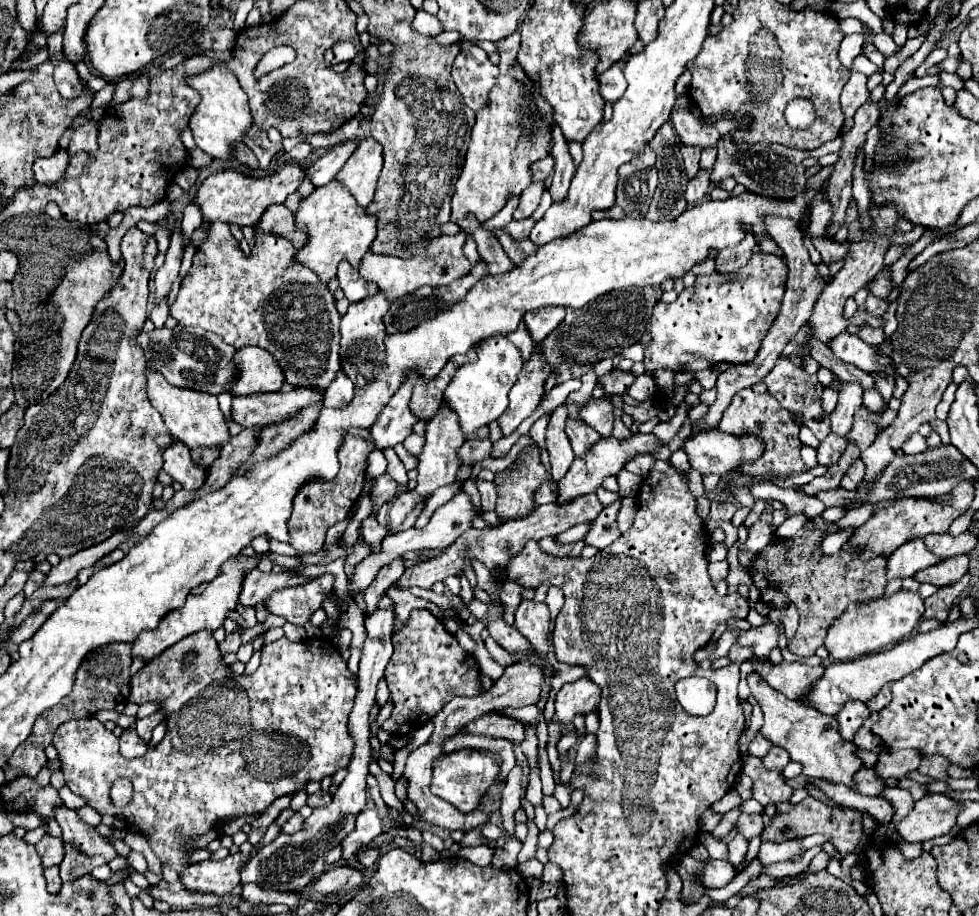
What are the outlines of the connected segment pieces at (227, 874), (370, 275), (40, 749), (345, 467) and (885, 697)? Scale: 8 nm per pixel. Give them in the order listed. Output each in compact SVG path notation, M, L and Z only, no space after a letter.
M272 822L270 828L266 830L262 842L256 844L254 850L248 856L238 852L238 854L230 854L228 858L218 860L218 862L204 860L204 862L190 864L180 874L180 882L184 882L188 892L204 892L204 894L226 896L228 892L232 892L240 884L240 866L244 864L244 860L248 860L252 854L256 854L258 846L272 842L278 834L280 834L280 826L276 822Z
M460 232L458 236L440 236L436 240L432 240L432 256L428 260L424 258L410 258L410 260L402 260L402 258L392 258L392 256L378 256L368 252L364 256L364 262L360 264L360 276L366 278L368 282L378 284L380 292L390 300L398 300L406 294L412 294L416 288L420 286L442 286L442 284L450 284L456 278L464 276L470 272L470 262L466 260L466 256L462 254L462 246L464 246L466 234Z
M108 644L102 646L98 650L94 650L92 654L88 654L88 658L84 658L80 672L76 676L76 686L72 688L72 694L68 694L68 698L64 698L64 702L60 702L60 706L54 706L52 710L46 710L40 716L40 722L36 722L28 742L20 744L12 758L8 760L8 766L16 766L20 770L26 772L26 776L36 778L38 770L46 764L46 754L44 748L52 742L52 736L56 732L56 728L68 720L80 720L80 718L88 718L94 716L98 710L112 710L118 702L126 702L128 694L130 694L130 644Z
M350 436L344 440L342 446L342 458L340 458L340 472L334 480L308 480L304 486L300 486L298 494L294 496L294 508L292 516L288 520L290 538L296 542L302 542L302 548L308 548L308 552L318 552L324 544L326 530L334 526L336 522L344 520L348 512L352 510L354 502L358 500L362 488L364 488L364 474L366 474L366 458L372 452L370 444L362 438Z
M884 684L884 688L872 700L868 700L866 704L868 704L870 710L882 710L888 702L890 702L890 684Z

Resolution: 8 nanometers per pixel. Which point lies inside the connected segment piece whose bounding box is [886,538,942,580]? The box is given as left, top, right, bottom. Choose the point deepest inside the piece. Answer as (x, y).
(908, 559)

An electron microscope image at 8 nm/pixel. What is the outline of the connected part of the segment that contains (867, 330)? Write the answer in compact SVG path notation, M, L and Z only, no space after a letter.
M862 324L862 326L860 326L858 336L860 336L866 344L870 344L870 346L878 346L878 344L884 342L884 332L882 332L880 328L872 328L872 326L868 326L868 324Z

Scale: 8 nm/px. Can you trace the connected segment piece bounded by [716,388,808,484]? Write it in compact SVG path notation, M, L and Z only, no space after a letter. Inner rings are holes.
M752 388L740 390L732 398L730 406L724 410L722 420L718 422L716 430L732 434L736 438L742 438L746 434L754 434L764 442L764 452L760 458L756 458L752 462L742 462L734 470L734 476L746 478L744 480L746 484L748 482L762 482L762 480L768 480L774 476L794 476L794 474L808 470L808 466L800 458L800 448L802 448L802 442L798 438L800 426L794 420L794 416L788 410L784 410L770 394L758 394Z

